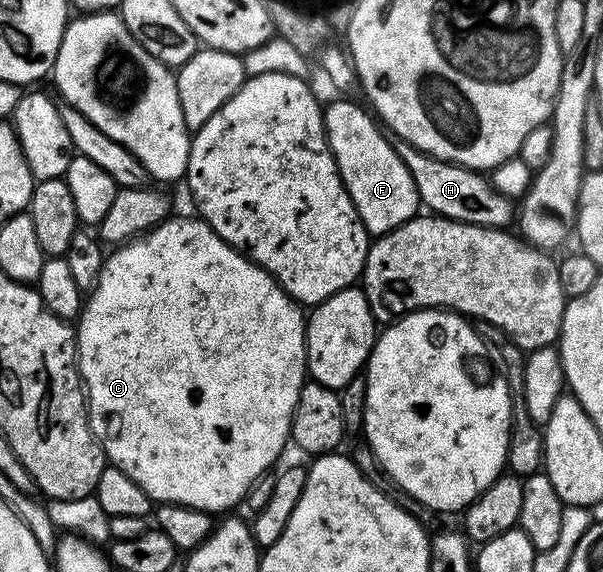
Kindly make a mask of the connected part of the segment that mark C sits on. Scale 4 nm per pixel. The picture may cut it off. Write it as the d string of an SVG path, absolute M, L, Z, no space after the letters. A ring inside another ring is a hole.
M174 214L174 215L171 215L171 216L170 216L170 217L169 217L169 218L167 218L167 219L165 219L165 220L163 220L163 221L162 221L162 223L160 223L160 224L157 224L157 225L156 225L156 226L155 226L155 227L154 227L154 228L152 228L152 229L150 229L150 231L149 231L149 232L143 232L143 233L142 233L142 235L141 235L141 236L135 236L135 237L134 237L134 239L132 239L132 240L128 240L128 241L125 241L125 242L123 242L123 243L121 243L121 244L119 244L119 245L117 245L117 247L115 247L115 248L114 248L114 249L113 249L113 251L111 251L111 252L114 252L114 253L112 253L112 254L111 254L111 256L110 256L110 253L109 253L109 255L107 255L107 256L106 256L106 257L105 257L105 259L103 259L103 261L102 261L102 269L101 269L101 270L100 270L100 272L99 272L99 276L98 276L98 280L97 280L97 281L96 281L96 282L95 282L95 284L94 284L94 287L93 287L93 288L91 288L91 289L90 289L90 290L89 290L89 292L88 292L88 295L87 295L87 296L86 296L86 297L85 297L85 300L84 300L84 303L83 303L83 305L82 305L82 310L81 310L81 313L80 313L80 315L79 315L79 317L78 317L78 319L77 319L77 321L76 321L76 335L77 335L77 337L78 337L78 372L79 372L79 373L80 373L80 374L81 374L81 376L82 376L82 382L83 382L83 385L84 385L84 391L85 391L85 393L86 393L86 398L87 398L87 401L88 401L88 415L89 415L89 418L90 418L90 428L91 428L91 430L92 430L92 431L93 431L93 432L94 432L94 436L95 436L95 437L96 437L96 439L97 439L97 440L98 440L98 441L100 441L100 443L101 443L101 444L102 444L102 448L103 448L103 450L104 450L104 451L105 451L105 452L106 452L106 458L107 458L107 461L109 461L109 463L110 463L110 464L111 464L111 465L113 465L113 467L115 467L115 468L119 468L119 469L120 469L120 470L124 470L124 474L128 474L128 478L132 478L132 482L136 482L136 483L137 483L137 484L138 484L138 485L139 485L139 486L140 486L140 490L144 490L144 491L145 491L145 492L147 492L147 493L148 493L148 494L149 494L149 495L150 495L150 498L151 498L151 501L154 501L154 502L157 502L157 503L158 503L158 504L183 504L183 505L184 505L184 506L185 506L185 508L195 508L195 509L196 509L196 510L200 510L200 511L201 511L201 512L209 512L209 513L211 513L211 514L219 514L219 513L218 513L218 512L222 512L222 511L223 511L223 512L222 512L222 513L225 513L225 512L226 512L226 511L227 511L227 510L230 510L230 509L226 509L226 510L225 510L225 508L230 508L230 507L232 507L232 506L233 506L233 504L239 504L239 505L241 505L241 504L242 504L242 503L243 503L243 501L245 501L245 498L246 498L246 491L247 491L247 490L249 490L249 489L250 489L250 487L251 487L251 486L252 486L252 485L253 485L253 484L254 484L254 483L255 483L255 482L256 482L256 478L260 478L260 477L261 477L261 476L262 476L262 475L264 475L264 474L265 474L265 472L268 472L268 471L271 471L271 469L273 469L273 468L274 468L274 467L275 467L275 466L274 466L274 465L273 465L273 464L274 464L274 463L276 463L276 462L277 462L277 460L278 460L278 455L280 455L280 454L281 454L281 452L282 452L282 451L284 451L284 450L285 450L285 448L286 448L286 444L287 444L287 448L288 448L288 441L289 441L289 440L290 440L290 427L291 427L291 426L292 426L292 418L293 418L293 417L294 417L294 411L295 411L295 410L296 410L296 402L297 402L297 401L298 401L298 399L299 399L299 398L300 398L300 390L301 390L301 389L302 389L302 385L303 385L303 384L305 384L305 383L307 383L307 380L308 380L308 373L307 373L307 370L306 370L306 321L307 321L307 317L306 317L306 316L305 316L305 315L304 315L304 312L303 312L303 309L302 309L302 308L301 308L301 307L299 307L299 305L298 305L298 304L297 304L297 303L296 303L296 302L295 302L295 300L293 300L293 298L292 298L292 297L290 297L290 295L289 295L289 294L287 294L287 292L285 292L285 290L284 290L284 289L282 289L282 288L281 288L281 286L279 286L279 285L278 285L278 281L277 281L277 280L273 280L273 278L271 278L271 276L269 276L269 274L267 274L267 272L265 272L265 271L264 271L264 269L263 269L263 268L261 268L261 267L260 267L260 266L259 266L259 265L258 265L258 264L256 264L256 263L254 263L254 261L252 261L252 260L249 260L249 258L248 258L248 257L247 257L247 256L244 256L244 255L242 255L242 253L240 253L240 252L237 252L237 251L236 251L236 250L235 250L235 248L233 248L233 246L232 246L232 245L231 245L231 244L229 244L229 243L228 243L228 242L224 242L224 241L223 241L223 240L222 240L222 239L221 239L221 238L219 238L219 237L218 237L218 236L217 236L217 234L216 234L216 233L214 233L214 231L213 231L213 230L212 230L212 226L211 226L211 225L210 225L210 224L207 224L207 223L206 223L206 221L205 221L205 220L203 220L203 219L201 219L201 218L195 218L195 217L194 217L194 216L193 216L193 215L191 215L191 216L192 216L192 217L190 217L190 216L177 216L177 214Z

